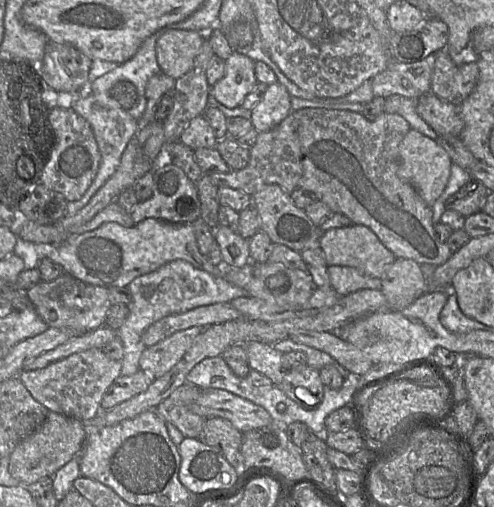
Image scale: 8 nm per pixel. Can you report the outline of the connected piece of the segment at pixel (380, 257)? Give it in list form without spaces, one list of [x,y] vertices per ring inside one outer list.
[[[359,224],[327,230],[320,238],[320,248],[324,253],[328,266],[353,267],[371,277],[382,278],[384,273],[397,259],[395,255],[381,243],[371,229]]]

